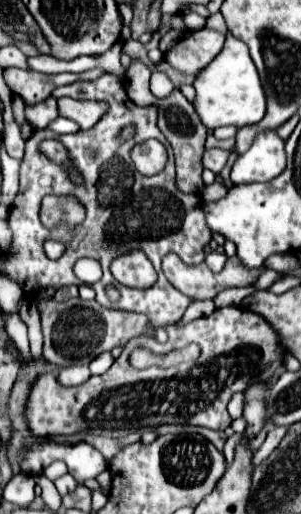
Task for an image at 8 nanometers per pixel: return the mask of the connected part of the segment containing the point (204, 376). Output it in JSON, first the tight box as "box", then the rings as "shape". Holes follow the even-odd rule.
{"box":[25,307,283,437],"shape":[[[223,307],[215,309],[209,317],[199,317],[191,321],[183,329],[169,327],[169,341],[159,343],[155,339],[133,339],[123,353],[115,359],[111,369],[103,375],[95,375],[83,385],[77,387],[63,387],[55,379],[53,373],[39,375],[29,391],[29,399],[25,405],[25,423],[31,435],[45,437],[45,435],[75,435],[91,429],[147,429],[147,427],[159,427],[167,423],[185,423],[185,425],[199,425],[215,431],[225,431],[231,425],[231,417],[227,413],[227,401],[233,393],[245,391],[253,381],[265,381],[269,387],[273,383],[273,373],[283,365],[283,347],[271,327],[267,323],[243,309],[243,307]],[[187,345],[199,345],[201,353],[197,361],[191,361],[187,365],[175,365],[169,369],[131,369],[129,357],[135,347],[149,349],[155,355],[167,355],[173,349],[183,349]]]}

